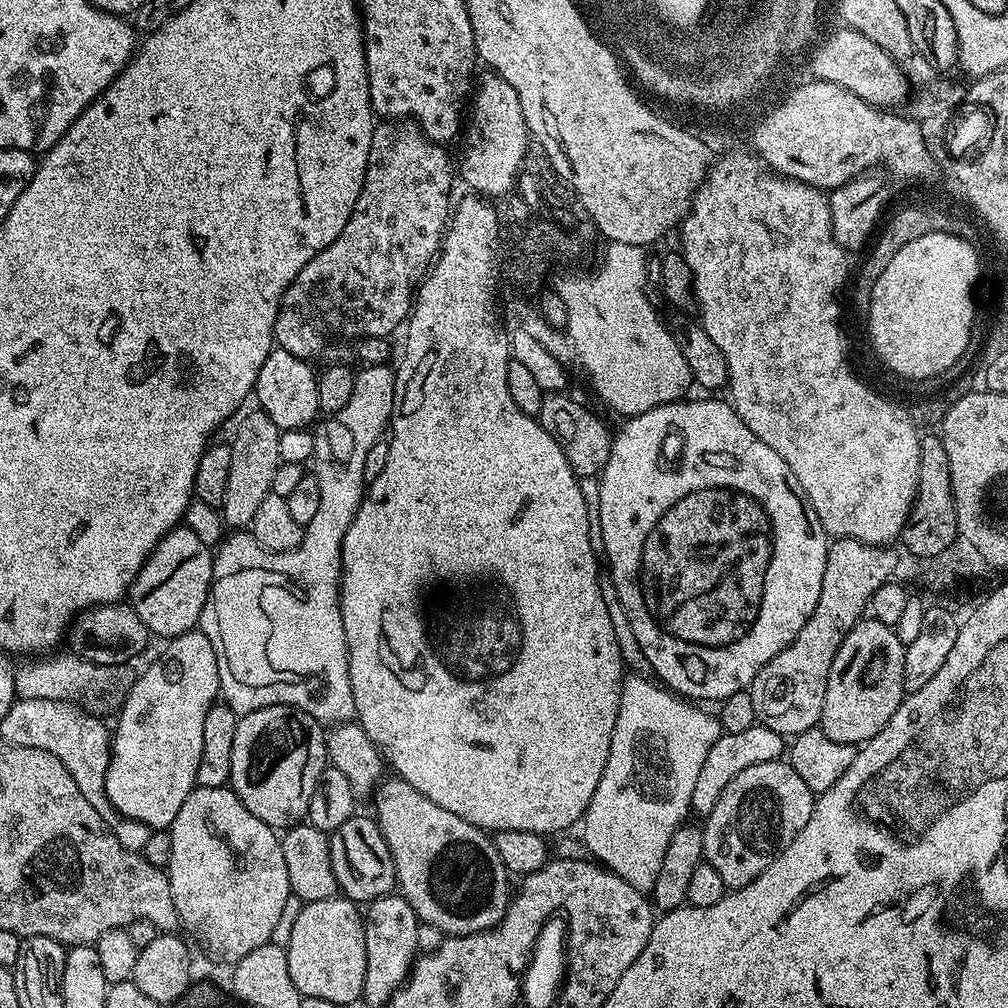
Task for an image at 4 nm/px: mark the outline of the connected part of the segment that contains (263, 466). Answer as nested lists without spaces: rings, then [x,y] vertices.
[[[259,410],[246,412],[235,421],[237,433],[230,439],[232,445],[230,479],[226,481],[222,515],[232,530],[244,530],[251,525],[262,498],[266,498],[272,490],[274,474],[282,462],[278,454],[278,442],[282,430],[274,426],[274,422],[270,422],[270,418],[264,412]]]

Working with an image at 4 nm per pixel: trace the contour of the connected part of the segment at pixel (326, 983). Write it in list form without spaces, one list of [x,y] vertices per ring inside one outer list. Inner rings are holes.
[[[333,898],[305,903],[294,922],[294,930],[290,930],[287,950],[290,978],[294,978],[294,986],[299,990],[301,997],[326,998],[326,1002],[338,1002],[341,1006],[348,1006],[363,997],[366,978],[364,918],[361,909],[353,901],[347,898]]]

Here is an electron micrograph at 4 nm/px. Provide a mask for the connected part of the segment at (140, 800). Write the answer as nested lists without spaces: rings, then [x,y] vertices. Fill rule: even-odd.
[[[204,630],[202,632],[200,631],[183,632],[181,636],[173,636],[165,643],[168,645],[161,650],[160,657],[133,682],[132,689],[128,692],[128,697],[123,697],[118,709],[120,721],[117,722],[116,728],[114,724],[114,735],[112,737],[111,747],[112,760],[108,763],[104,792],[107,793],[109,802],[116,807],[117,812],[120,812],[128,818],[134,818],[153,830],[171,829],[178,810],[182,810],[182,802],[186,802],[186,798],[192,792],[192,789],[197,787],[196,775],[198,774],[198,762],[202,758],[202,726],[206,723],[206,714],[212,709],[213,704],[217,703],[218,697],[220,696],[220,675],[218,674],[216,651],[210,642],[208,632]]]

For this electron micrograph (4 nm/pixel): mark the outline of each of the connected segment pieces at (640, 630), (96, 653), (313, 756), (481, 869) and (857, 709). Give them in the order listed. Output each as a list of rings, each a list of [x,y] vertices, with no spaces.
[[[681,398],[675,404],[663,404],[654,410],[646,410],[637,416],[627,417],[623,421],[624,425],[621,426],[620,433],[617,431],[613,435],[610,456],[604,471],[598,477],[600,481],[600,525],[602,526],[602,542],[604,543],[603,555],[605,557],[608,556],[606,572],[607,575],[612,577],[612,585],[618,594],[618,602],[622,602],[622,610],[626,610],[626,618],[630,618],[630,626],[634,630],[634,638],[638,638],[641,642],[644,657],[648,659],[649,669],[653,673],[656,671],[660,675],[660,678],[658,678],[659,683],[692,702],[704,702],[700,700],[719,702],[725,700],[730,694],[745,691],[751,685],[753,678],[758,674],[758,670],[762,670],[762,666],[766,662],[770,662],[770,658],[774,658],[782,650],[786,650],[786,646],[790,646],[790,642],[794,642],[798,630],[802,630],[802,626],[806,626],[810,614],[814,614],[814,610],[818,606],[818,594],[822,594],[822,574],[826,574],[826,554],[828,553],[830,537],[824,531],[822,522],[818,522],[818,514],[814,514],[814,510],[808,505],[808,499],[804,496],[802,486],[798,486],[798,478],[794,478],[794,474],[790,474],[790,466],[786,466],[786,462],[782,462],[782,457],[776,451],[770,450],[770,446],[766,446],[766,442],[762,442],[762,438],[758,438],[758,434],[754,434],[754,430],[750,430],[750,426],[746,426],[746,422],[742,422],[742,418],[736,413],[735,408],[732,407],[727,399],[688,399]]]
[[[128,602],[102,604],[87,612],[78,612],[66,632],[66,644],[72,647],[69,649],[78,654],[81,660],[111,668],[125,666],[135,656],[142,655],[148,640],[150,633],[147,626]]]
[[[275,704],[239,717],[234,730],[234,758],[230,758],[230,787],[254,818],[262,818],[271,828],[287,830],[308,815],[310,794],[318,786],[318,778],[328,764],[326,732],[320,721],[290,704]]]
[[[385,779],[374,793],[374,819],[394,858],[399,895],[410,902],[421,924],[436,926],[445,937],[495,928],[508,909],[510,874],[498,858],[492,836],[458,814],[442,810],[438,802],[430,802],[404,780],[391,779]]]
[[[862,618],[846,634],[846,638],[838,646],[838,654],[834,654],[834,662],[830,666],[830,678],[826,682],[826,698],[822,702],[822,714],[818,727],[824,731],[826,738],[834,738],[834,742],[846,742],[863,746],[870,738],[874,738],[894,718],[894,710],[904,700],[904,650],[906,645],[900,641],[895,628],[871,618]]]

